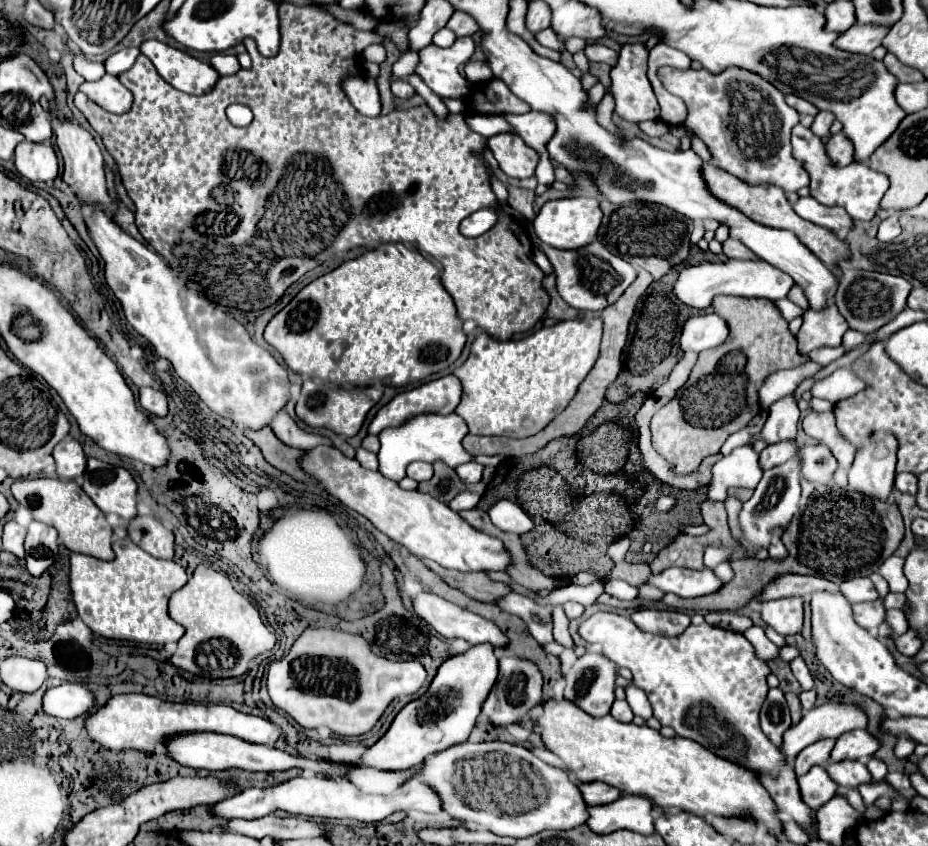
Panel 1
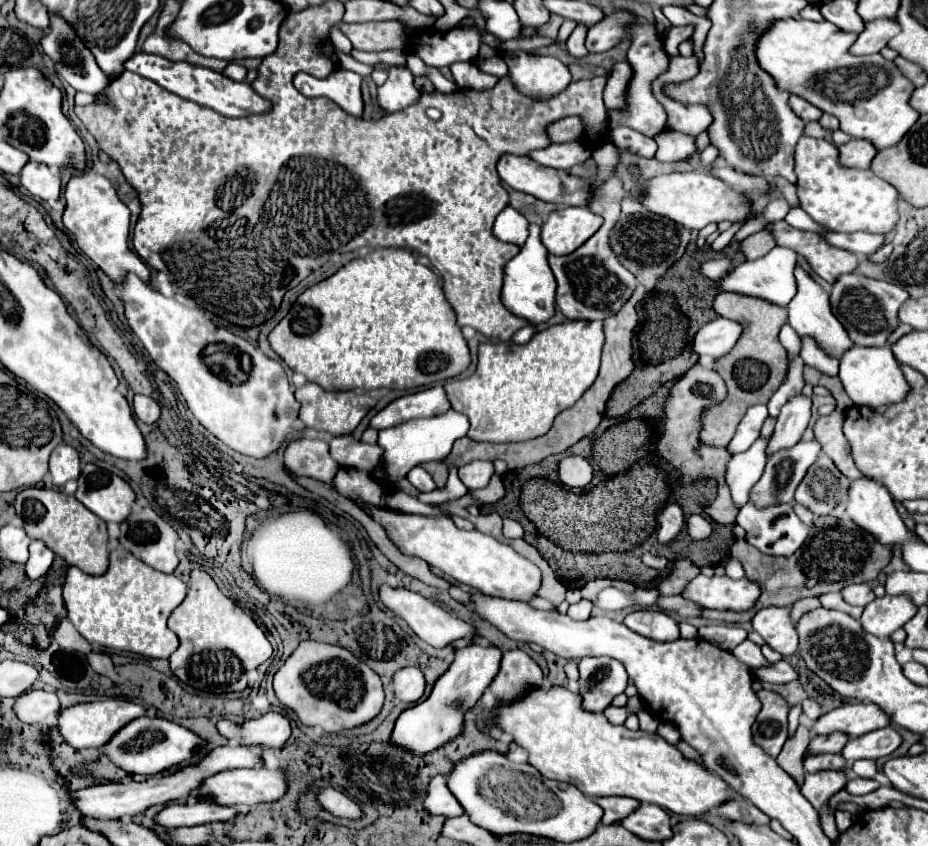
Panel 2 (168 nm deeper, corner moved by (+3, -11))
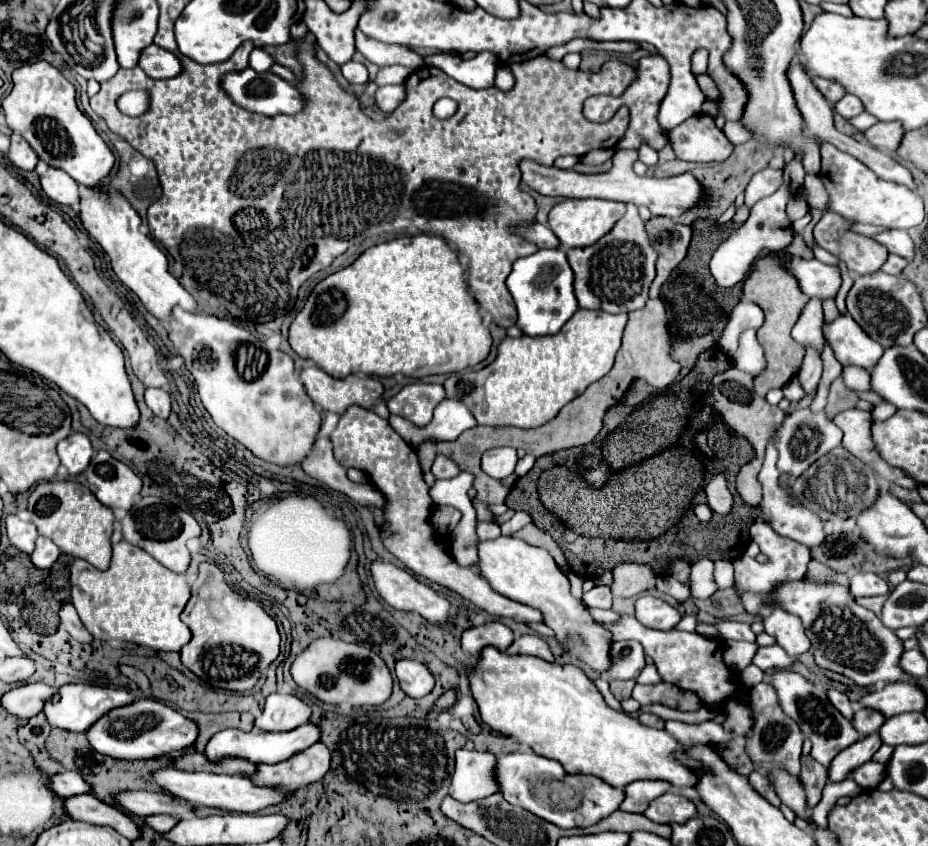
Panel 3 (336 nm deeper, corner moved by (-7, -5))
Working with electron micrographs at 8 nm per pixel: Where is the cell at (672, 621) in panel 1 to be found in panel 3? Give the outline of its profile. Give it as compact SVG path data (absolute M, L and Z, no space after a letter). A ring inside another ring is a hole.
M640 597L636 601L636 619L650 629L660 629L660 631L670 631L678 625L680 621L680 613L670 607L666 601L658 599L658 597Z

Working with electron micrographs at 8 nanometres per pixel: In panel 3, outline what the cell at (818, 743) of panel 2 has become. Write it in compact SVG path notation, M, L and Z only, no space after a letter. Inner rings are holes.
M858 709L852 717L852 727L862 735L862 737L868 737L872 735L874 731L880 729L880 723L884 723L884 717L882 715L876 715L874 711L864 711L864 709ZM868 727L874 727L868 731Z

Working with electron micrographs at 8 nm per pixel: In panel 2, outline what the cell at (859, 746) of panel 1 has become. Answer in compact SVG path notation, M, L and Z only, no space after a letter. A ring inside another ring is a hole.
M882 727L878 731L870 731L862 737L850 739L842 751L842 757L848 763L858 759L880 759L892 755L902 743L902 735L894 727Z

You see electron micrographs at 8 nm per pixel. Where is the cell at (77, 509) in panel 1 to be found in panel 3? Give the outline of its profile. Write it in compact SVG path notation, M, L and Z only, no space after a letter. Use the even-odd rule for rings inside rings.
M40 481L28 499L28 511L32 513L32 523L38 527L38 533L52 539L64 553L86 559L100 571L108 569L114 513L110 507L104 507L86 485L72 481Z

